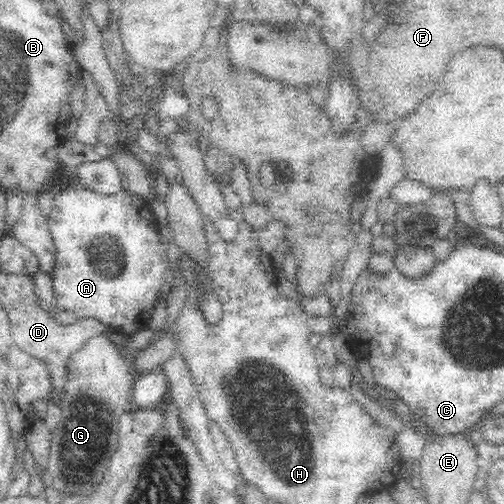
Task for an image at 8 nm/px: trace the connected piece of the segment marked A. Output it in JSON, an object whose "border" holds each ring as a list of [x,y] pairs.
{"border":[[[76,178],[73,184],[66,184],[58,194],[51,198],[51,211],[46,217],[48,228],[58,249],[56,257],[56,266],[51,272],[53,280],[54,296],[56,297],[56,312],[69,311],[77,318],[94,318],[110,326],[112,331],[120,332],[126,336],[132,336],[135,332],[140,332],[148,328],[148,322],[153,315],[153,308],[156,306],[159,297],[159,288],[165,276],[165,271],[169,268],[168,255],[166,254],[166,245],[160,242],[160,225],[150,209],[149,202],[140,195],[122,191],[113,195],[98,195],[90,192],[81,181]]]}

